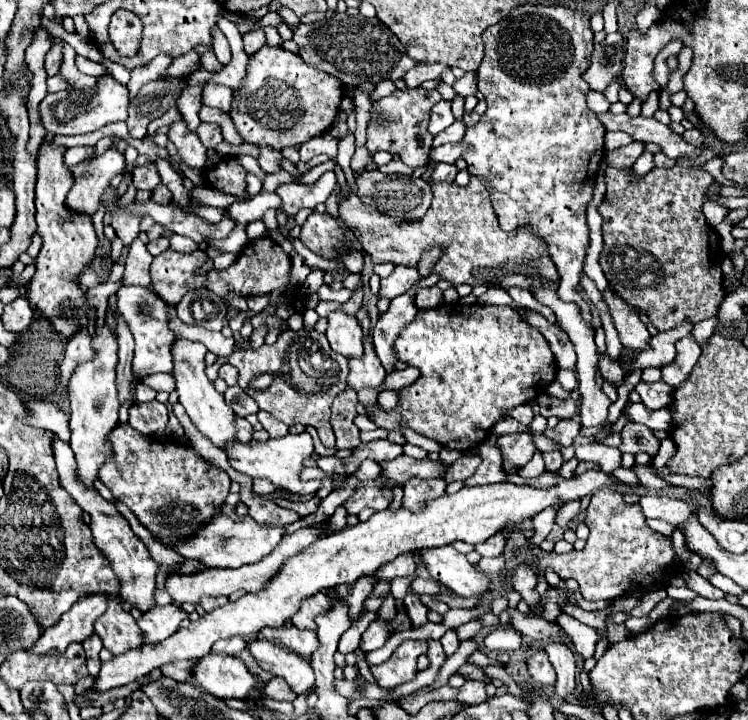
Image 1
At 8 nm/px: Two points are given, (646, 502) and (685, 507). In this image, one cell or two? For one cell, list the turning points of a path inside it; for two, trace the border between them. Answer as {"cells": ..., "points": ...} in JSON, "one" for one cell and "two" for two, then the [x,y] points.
{"cells":"one","points":[[666,507]]}

